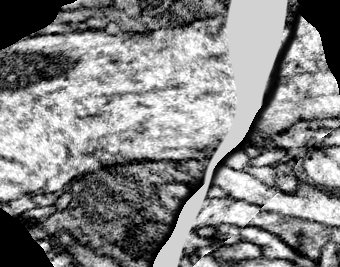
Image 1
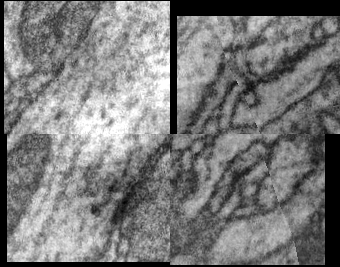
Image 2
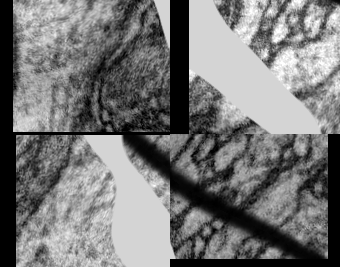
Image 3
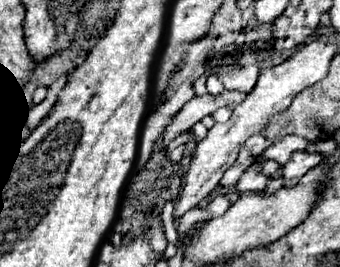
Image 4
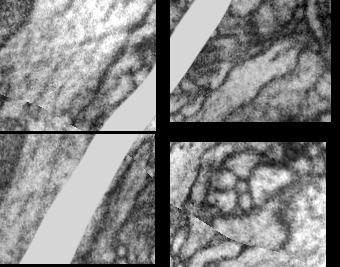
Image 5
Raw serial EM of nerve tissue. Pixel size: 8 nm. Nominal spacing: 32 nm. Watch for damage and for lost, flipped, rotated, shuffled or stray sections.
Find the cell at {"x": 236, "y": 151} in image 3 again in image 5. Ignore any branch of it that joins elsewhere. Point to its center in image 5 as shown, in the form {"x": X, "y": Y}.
{"x": 244, "y": 2}

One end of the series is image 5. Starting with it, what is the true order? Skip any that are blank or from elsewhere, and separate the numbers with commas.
5, 4, 3, 2, 1

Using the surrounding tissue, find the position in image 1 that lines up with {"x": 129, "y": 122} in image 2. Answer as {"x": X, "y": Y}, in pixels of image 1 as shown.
{"x": 162, "y": 118}

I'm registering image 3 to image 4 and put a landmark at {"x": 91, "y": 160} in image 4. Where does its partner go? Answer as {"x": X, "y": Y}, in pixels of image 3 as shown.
{"x": 36, "y": 48}

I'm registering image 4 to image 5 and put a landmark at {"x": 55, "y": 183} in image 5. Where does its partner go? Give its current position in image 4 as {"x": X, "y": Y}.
{"x": 107, "y": 181}

